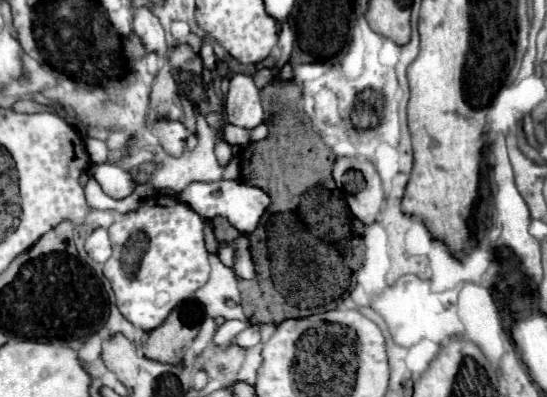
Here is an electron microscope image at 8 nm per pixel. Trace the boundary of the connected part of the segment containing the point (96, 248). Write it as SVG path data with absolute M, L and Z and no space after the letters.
M96 229L96 231L86 239L86 251L88 251L88 255L90 255L94 261L98 261L98 263L108 261L108 257L112 255L108 231L106 231L106 229Z

